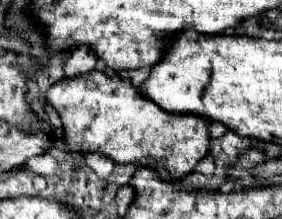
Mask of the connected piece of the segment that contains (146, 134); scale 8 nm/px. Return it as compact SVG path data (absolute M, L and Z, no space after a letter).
M102 69L54 83L46 93L46 101L60 113L70 151L102 151L116 163L134 163L140 157L152 155L164 161L174 179L192 173L196 163L210 151L208 119L200 119L198 115L172 115L140 95L140 89L130 79L120 75L110 77Z

